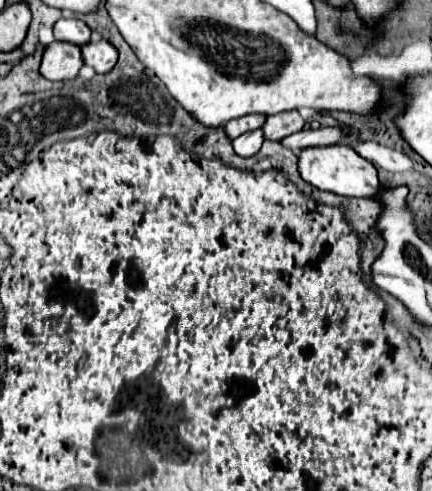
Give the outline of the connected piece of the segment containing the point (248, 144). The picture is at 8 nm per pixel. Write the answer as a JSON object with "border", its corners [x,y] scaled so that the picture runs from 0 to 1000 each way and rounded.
{"border":[[[583,265],[574,273],[560,273],[560,277],[542,281],[537,297],[542,297],[546,314],[556,314],[565,322],[579,322],[602,305],[606,289],[611,289],[611,269],[606,265]]]}

